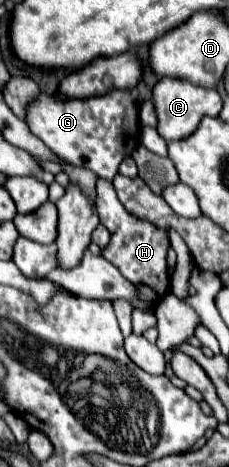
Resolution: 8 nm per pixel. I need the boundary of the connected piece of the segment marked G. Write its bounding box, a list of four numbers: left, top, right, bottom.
[26,89,140,181]

